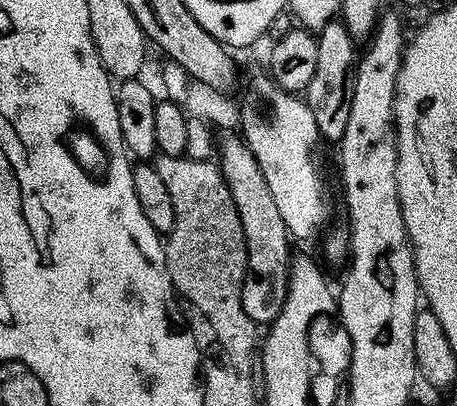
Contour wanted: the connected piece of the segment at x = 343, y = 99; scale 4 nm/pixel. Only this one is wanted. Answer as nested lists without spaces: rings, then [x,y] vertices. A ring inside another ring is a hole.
[[[336,22],[325,26],[325,30],[318,33],[319,53],[317,54],[317,70],[315,71],[313,82],[309,82],[305,93],[305,99],[309,110],[313,110],[313,118],[317,118],[317,130],[320,131],[324,141],[342,143],[345,130],[349,126],[349,113],[353,111],[353,94],[355,93],[355,74],[357,65],[361,59],[360,53],[355,53],[357,41],[351,37],[349,30],[342,24]]]

